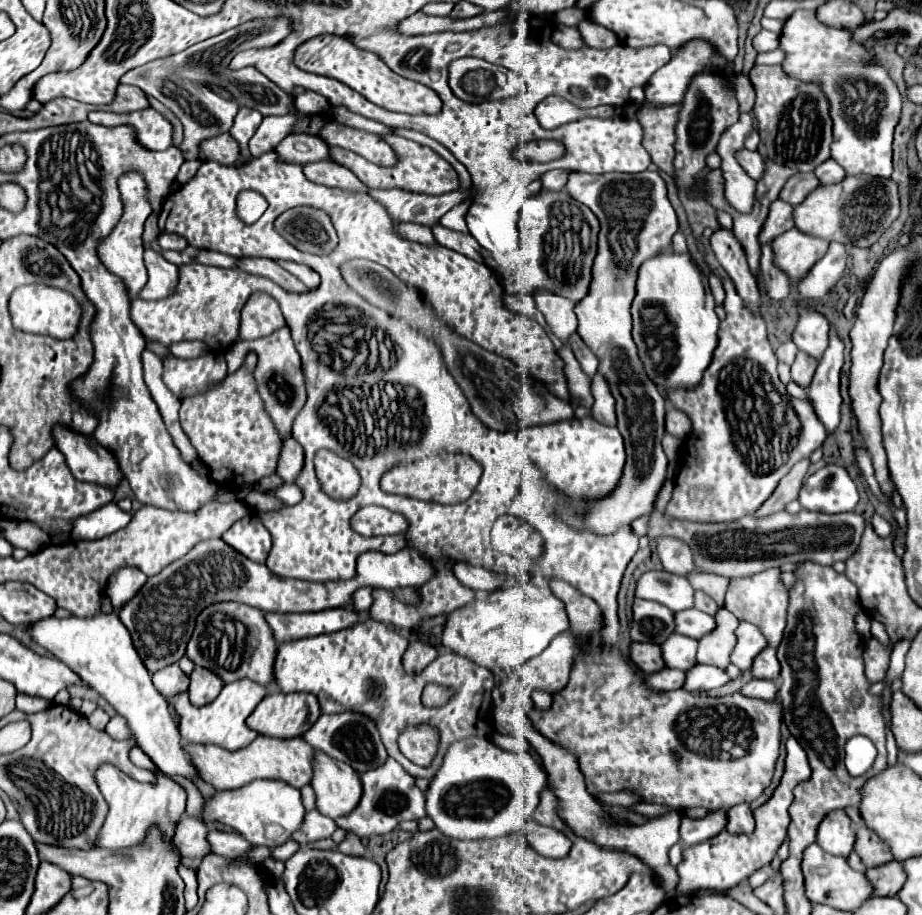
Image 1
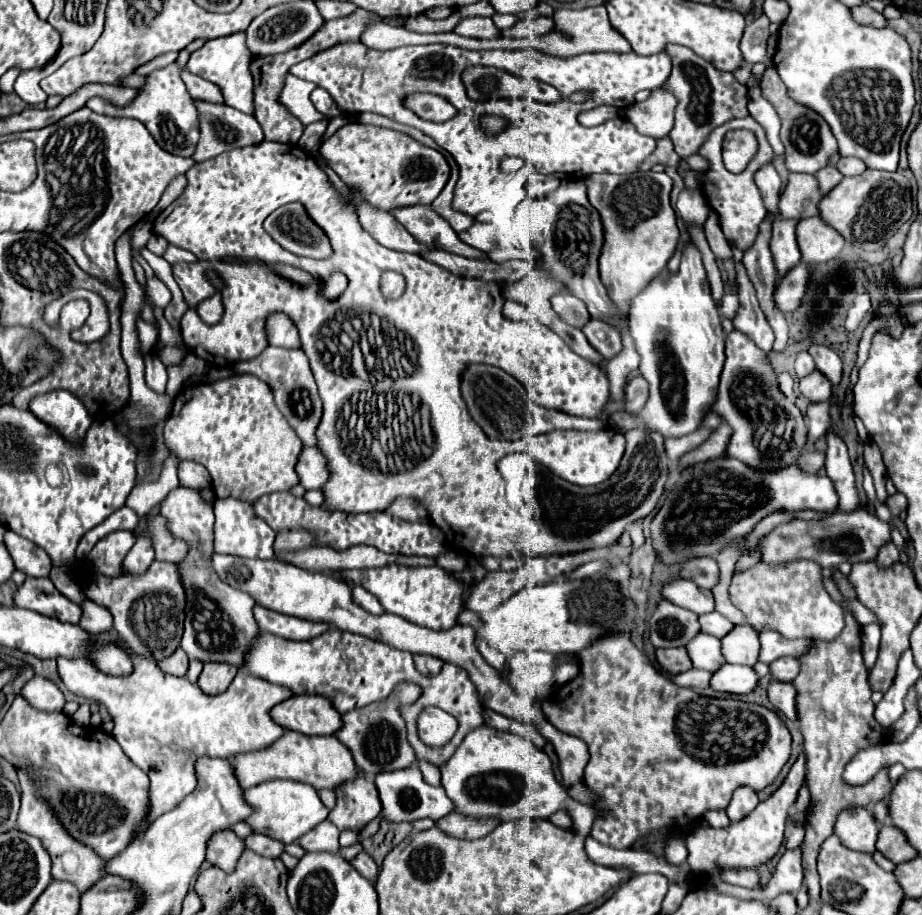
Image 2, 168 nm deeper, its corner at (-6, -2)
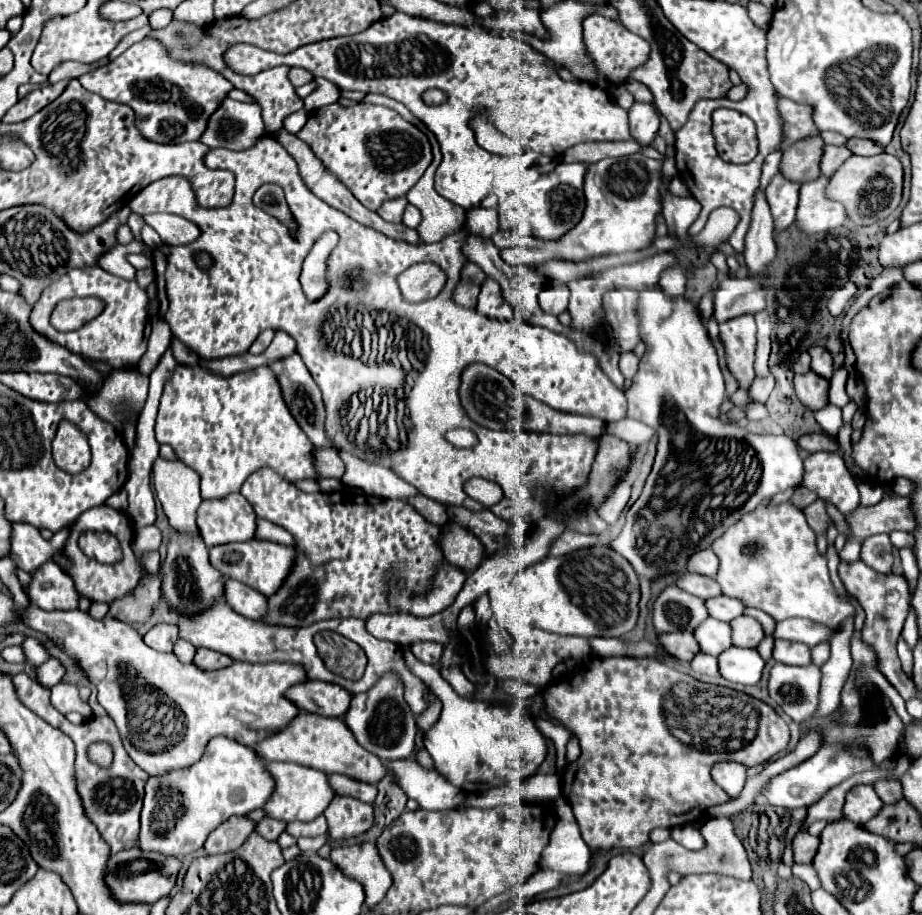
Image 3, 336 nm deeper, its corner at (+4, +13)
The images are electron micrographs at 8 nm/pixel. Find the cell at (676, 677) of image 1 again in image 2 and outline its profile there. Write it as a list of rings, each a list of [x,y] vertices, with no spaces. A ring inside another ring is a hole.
[[[690,668],[688,672],[676,674],[672,680],[674,680],[674,684],[686,686],[686,688],[696,688],[696,690],[702,690],[702,688],[708,688],[708,686],[710,686],[710,678],[712,678],[712,672]]]

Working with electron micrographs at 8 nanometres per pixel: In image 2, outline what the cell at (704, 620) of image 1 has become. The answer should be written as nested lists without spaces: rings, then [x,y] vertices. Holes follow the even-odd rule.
[[[710,612],[710,614],[700,616],[700,624],[702,624],[702,632],[712,634],[712,636],[720,636],[720,638],[726,636],[734,628],[734,624],[718,612]]]

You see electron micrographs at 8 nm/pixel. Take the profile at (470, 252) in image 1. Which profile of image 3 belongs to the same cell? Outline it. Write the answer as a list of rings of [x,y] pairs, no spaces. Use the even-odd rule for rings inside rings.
[[[474,207],[470,211],[466,211],[466,221],[464,221],[464,227],[474,233],[474,235],[480,235],[480,237],[492,237],[500,225],[498,225],[498,213],[496,209],[480,209],[480,207]]]

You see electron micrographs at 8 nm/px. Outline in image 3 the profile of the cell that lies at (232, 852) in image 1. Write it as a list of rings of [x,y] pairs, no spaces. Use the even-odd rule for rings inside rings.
[[[264,817],[262,821],[256,823],[256,833],[260,833],[264,839],[268,841],[274,841],[282,831],[284,831],[286,823],[284,821],[276,821],[276,819],[270,819],[270,817]]]

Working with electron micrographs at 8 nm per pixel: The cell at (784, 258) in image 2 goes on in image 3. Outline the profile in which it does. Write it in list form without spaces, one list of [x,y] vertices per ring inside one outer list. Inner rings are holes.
[[[776,175],[766,187],[766,197],[772,209],[776,233],[786,231],[794,223],[796,205],[798,205],[798,189],[800,185],[784,179],[782,175]]]

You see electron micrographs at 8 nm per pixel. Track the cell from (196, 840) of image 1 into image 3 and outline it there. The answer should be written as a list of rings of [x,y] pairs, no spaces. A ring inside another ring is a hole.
[[[230,817],[226,821],[222,821],[222,825],[218,825],[218,829],[214,829],[206,843],[204,849],[208,855],[222,855],[222,853],[230,853],[234,849],[238,849],[246,837],[254,831],[254,821],[246,819],[246,817]]]

